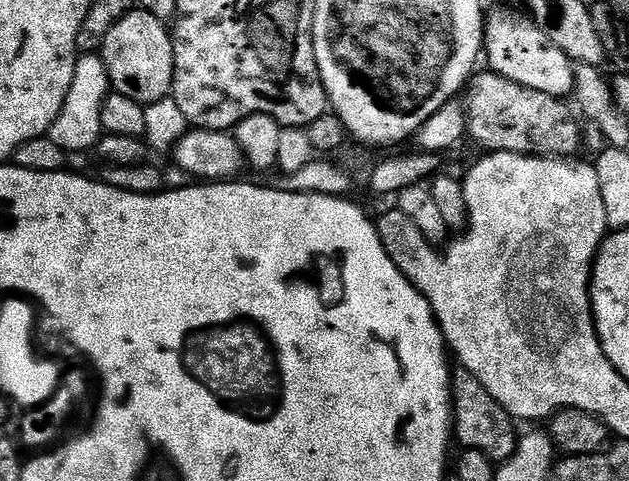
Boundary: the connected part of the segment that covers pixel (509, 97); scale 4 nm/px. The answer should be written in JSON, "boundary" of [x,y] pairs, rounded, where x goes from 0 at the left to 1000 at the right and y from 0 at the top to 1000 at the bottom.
{"boundary":[[[758,150],[738,202],[742,283],[774,316],[836,324],[917,324],[922,268],[892,204],[827,179],[781,150]]]}

